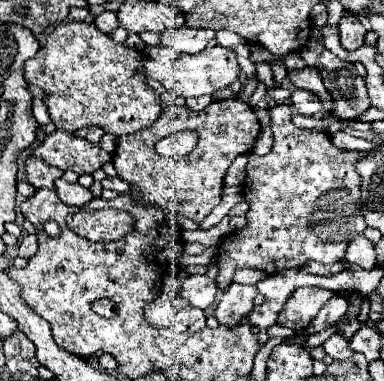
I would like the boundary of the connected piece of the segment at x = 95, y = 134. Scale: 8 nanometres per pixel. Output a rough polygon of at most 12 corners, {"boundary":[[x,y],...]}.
{"boundary":[[97,126],[77,130],[79,138],[97,144],[105,132]]}

